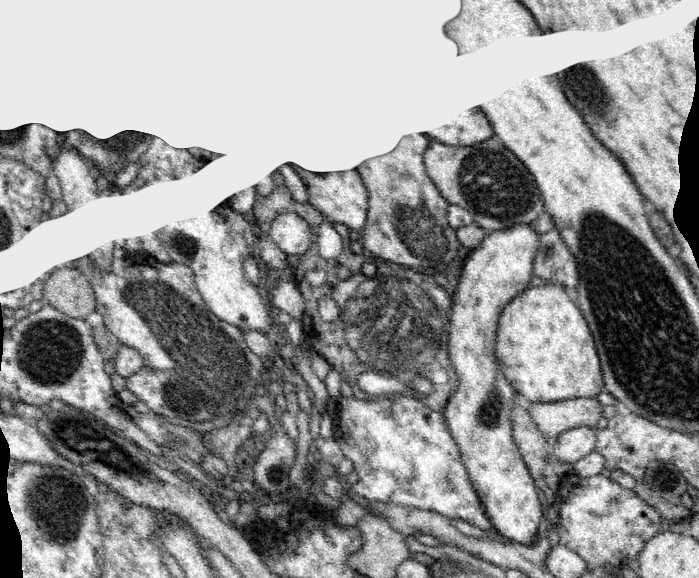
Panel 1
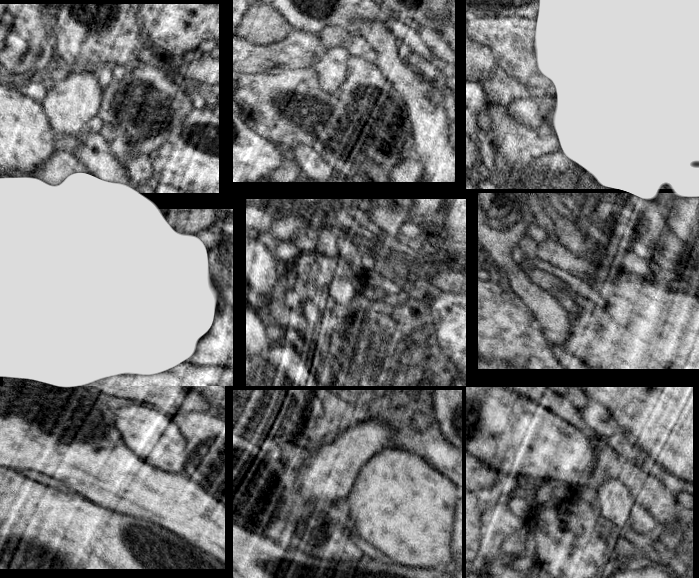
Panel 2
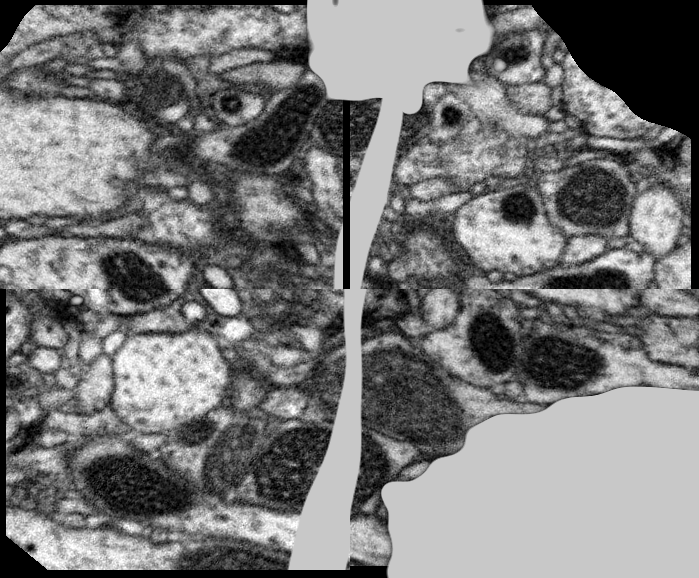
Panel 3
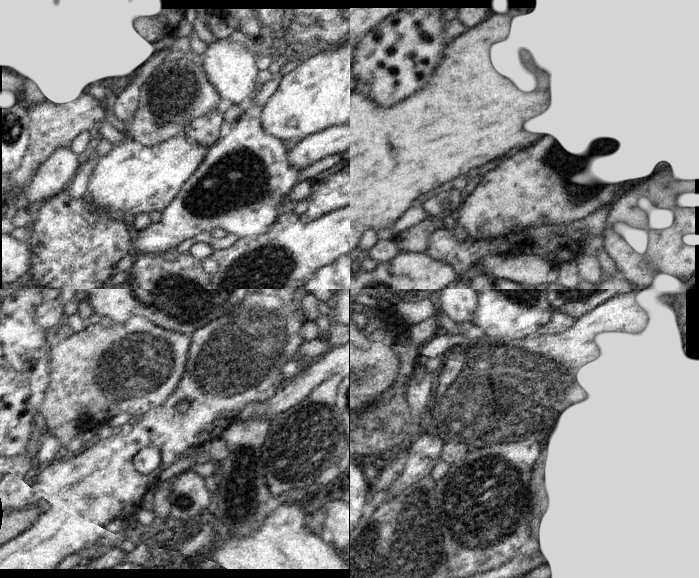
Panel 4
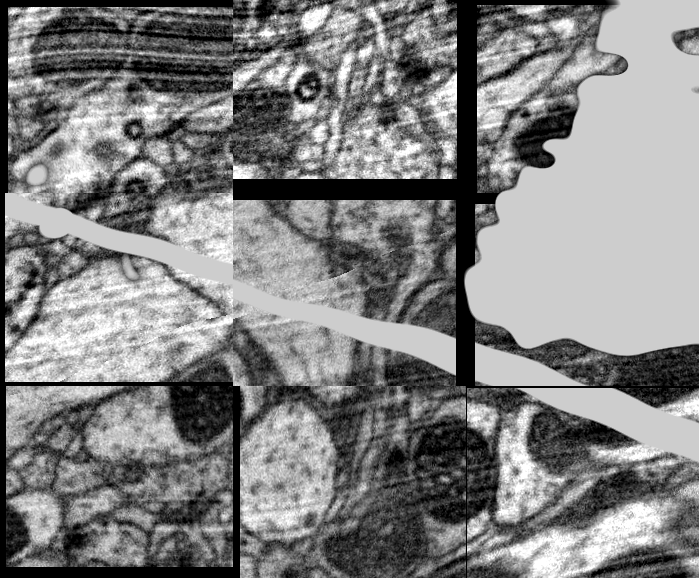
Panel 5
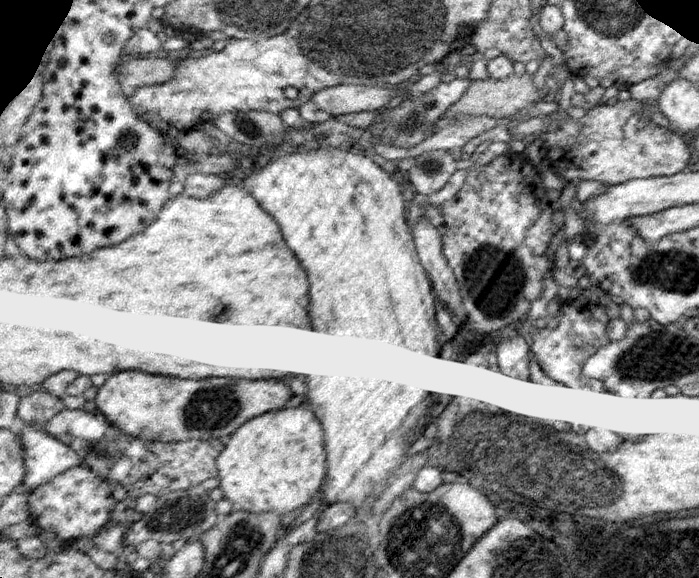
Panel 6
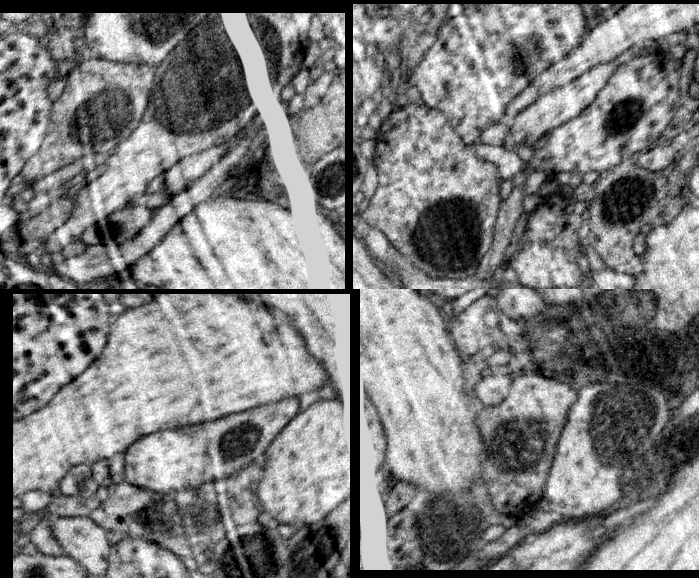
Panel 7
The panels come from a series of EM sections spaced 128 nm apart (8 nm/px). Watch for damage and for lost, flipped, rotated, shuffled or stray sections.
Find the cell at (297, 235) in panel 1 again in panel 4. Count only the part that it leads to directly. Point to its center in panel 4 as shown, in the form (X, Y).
(460, 301)

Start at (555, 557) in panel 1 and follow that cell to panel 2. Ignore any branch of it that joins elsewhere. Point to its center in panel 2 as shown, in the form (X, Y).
(614, 504)

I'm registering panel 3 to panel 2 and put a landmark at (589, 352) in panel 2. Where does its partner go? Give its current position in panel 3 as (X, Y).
(73, 193)

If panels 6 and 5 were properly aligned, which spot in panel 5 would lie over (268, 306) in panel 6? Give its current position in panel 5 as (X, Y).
(222, 328)

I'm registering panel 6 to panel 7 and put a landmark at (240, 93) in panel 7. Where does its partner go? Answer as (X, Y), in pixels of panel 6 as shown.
(401, 54)

